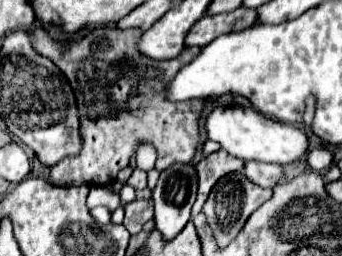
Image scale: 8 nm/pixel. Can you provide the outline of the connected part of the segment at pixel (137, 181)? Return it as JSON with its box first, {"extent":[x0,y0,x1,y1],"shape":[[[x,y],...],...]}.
{"extent":[127,169,147,189],"shape":[[[135,169],[133,175],[127,179],[127,185],[131,185],[133,189],[145,189],[147,187],[147,173],[141,169]]]}

